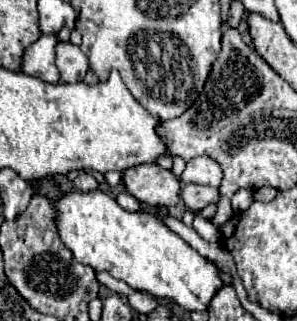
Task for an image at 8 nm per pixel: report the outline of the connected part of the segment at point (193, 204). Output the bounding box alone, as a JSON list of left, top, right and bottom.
[181,185,221,211]

